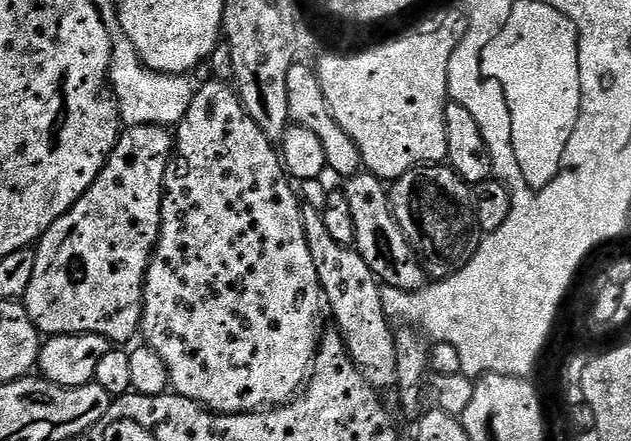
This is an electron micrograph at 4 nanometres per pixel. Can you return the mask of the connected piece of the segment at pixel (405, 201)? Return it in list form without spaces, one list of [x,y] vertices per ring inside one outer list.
[[[422,166],[411,169],[392,181],[389,202],[410,249],[422,256],[426,277],[434,281],[446,280],[465,268],[477,253],[479,229],[477,215],[473,212],[473,193],[470,185],[452,168]]]

